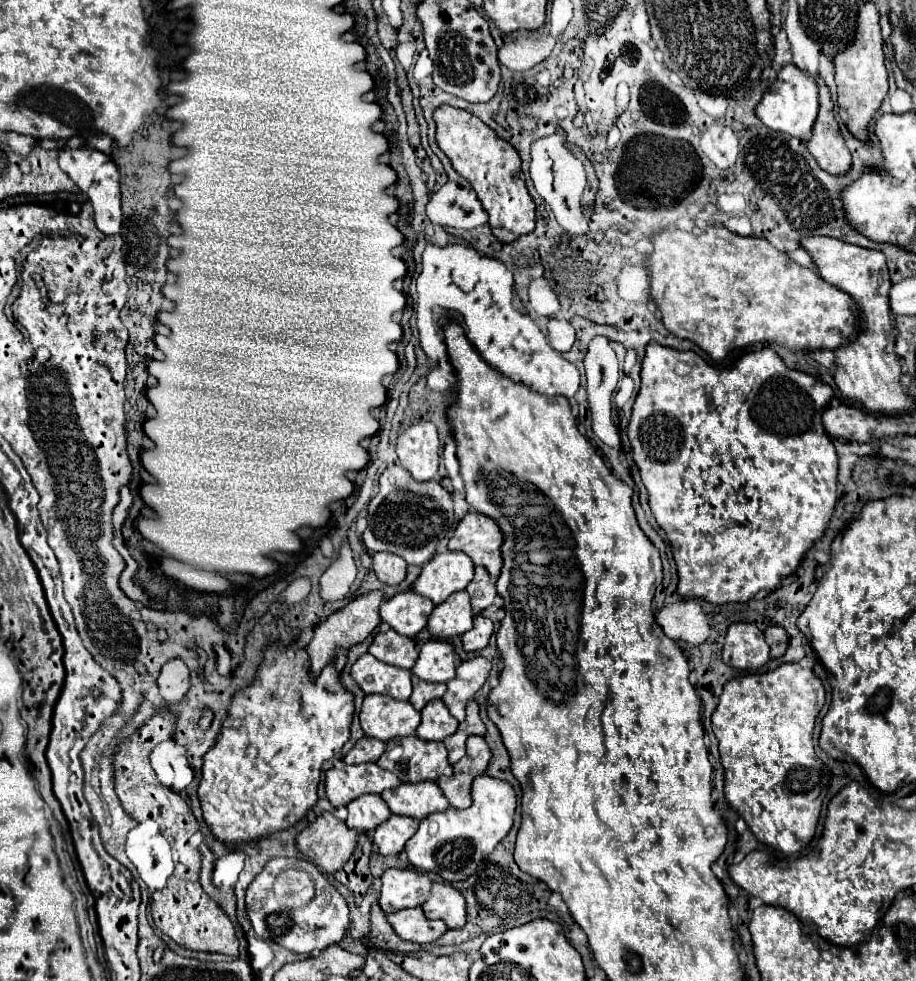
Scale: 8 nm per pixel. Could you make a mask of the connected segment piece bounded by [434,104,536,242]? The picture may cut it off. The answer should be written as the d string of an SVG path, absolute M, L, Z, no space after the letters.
M444 104L436 108L434 120L438 126L436 140L440 150L450 158L454 170L464 176L476 190L478 200L490 216L488 224L492 228L492 234L500 242L514 242L516 238L530 234L536 226L536 206L526 190L520 168L522 162L516 148L498 138L490 126L486 126L478 116L466 110Z

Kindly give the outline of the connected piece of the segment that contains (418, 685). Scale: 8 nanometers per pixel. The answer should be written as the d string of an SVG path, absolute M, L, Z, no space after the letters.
M412 676L412 686L414 686L414 692L410 696L410 704L416 708L416 710L422 710L430 700L434 698L442 698L444 692L446 692L446 684L434 684L434 682L424 682L416 676Z

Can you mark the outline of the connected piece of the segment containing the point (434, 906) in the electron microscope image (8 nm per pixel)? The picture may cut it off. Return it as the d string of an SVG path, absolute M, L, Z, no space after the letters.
M436 882L430 888L430 898L422 904L426 918L440 918L448 928L462 928L466 922L464 896L450 884Z

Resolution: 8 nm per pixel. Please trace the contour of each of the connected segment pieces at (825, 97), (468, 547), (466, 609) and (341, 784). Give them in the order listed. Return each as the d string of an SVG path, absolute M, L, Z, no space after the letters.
M816 80L820 86L820 114L814 124L812 138L808 140L808 152L816 158L816 162L832 176L842 176L852 166L850 150L844 144L838 122L832 114L830 92L822 80Z
M470 510L456 526L454 536L448 540L448 550L458 550L470 556L470 560L478 566L484 566L490 578L496 582L502 556L500 556L502 532L494 520L484 514L476 514Z
M466 590L454 592L446 602L438 604L428 618L428 632L434 638L452 638L472 628L472 606Z
M358 764L330 768L326 772L326 796L334 808L346 806L362 794L380 794L386 788L396 788L400 780L396 774L376 766L376 764Z

